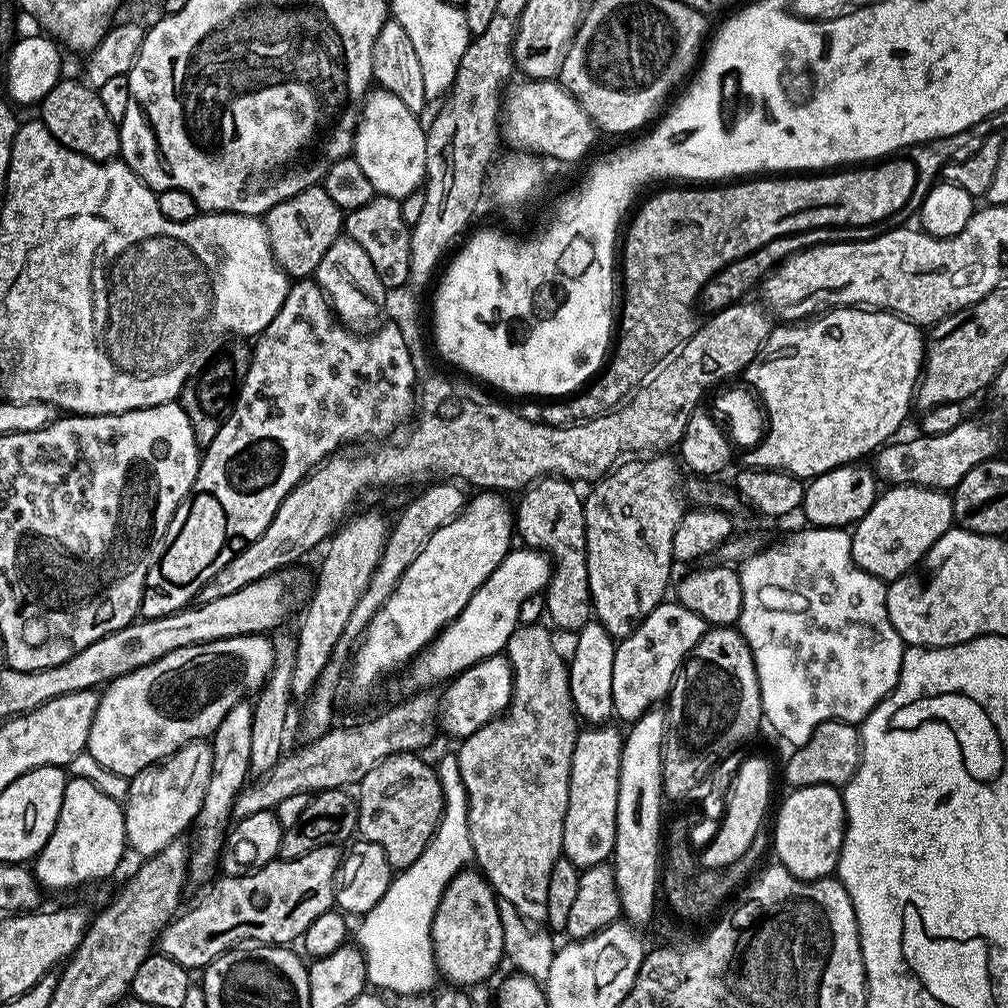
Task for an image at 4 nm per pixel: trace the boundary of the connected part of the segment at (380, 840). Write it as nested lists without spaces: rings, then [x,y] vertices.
[[[403,752],[386,758],[374,766],[358,785],[356,826],[369,844],[377,844],[383,850],[388,865],[394,870],[410,866],[426,850],[430,838],[440,821],[444,809],[442,786],[436,777],[436,769],[423,760],[423,755]]]

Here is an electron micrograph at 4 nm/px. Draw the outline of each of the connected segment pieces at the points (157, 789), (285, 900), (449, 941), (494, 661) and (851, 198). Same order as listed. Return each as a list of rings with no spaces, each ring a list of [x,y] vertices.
[[[207,739],[203,740],[191,740],[186,746],[182,746],[180,749],[169,756],[167,760],[161,760],[158,764],[152,764],[148,768],[143,768],[137,776],[131,777],[128,782],[128,797],[122,802],[124,810],[124,838],[129,849],[132,848],[140,855],[140,858],[147,858],[158,854],[158,850],[162,850],[174,840],[179,840],[185,834],[184,831],[191,829],[196,822],[196,816],[200,813],[200,807],[202,806],[202,798],[206,798],[206,786],[210,782],[210,766],[212,765],[212,745]]]
[[[335,844],[318,846],[310,850],[310,854],[302,854],[302,858],[293,860],[277,858],[254,872],[245,872],[243,876],[221,875],[213,879],[211,883],[197,891],[200,893],[193,898],[192,905],[188,909],[185,907],[163,928],[158,936],[159,951],[163,955],[174,958],[174,962],[178,962],[183,968],[200,970],[214,957],[221,956],[241,942],[288,946],[293,943],[291,940],[299,941],[303,937],[306,926],[310,926],[310,922],[314,922],[318,914],[326,914],[333,907],[336,871],[340,869],[342,859],[340,850]]]
[[[476,870],[459,872],[449,882],[432,923],[432,949],[436,971],[452,986],[484,984],[504,959],[502,922],[499,921],[497,895],[492,885]]]
[[[507,655],[491,656],[489,660],[478,662],[458,673],[447,681],[446,686],[448,689],[444,696],[442,692],[438,700],[438,724],[455,738],[463,738],[482,730],[486,722],[507,709],[512,700],[512,667]]]
[[[888,158],[883,162],[873,163],[871,166],[856,166],[851,170],[832,170],[827,174],[788,174],[783,178],[744,178],[739,182],[728,182],[723,186],[668,186],[665,192],[656,192],[644,205],[641,203],[635,209],[636,217],[629,219],[626,231],[622,236],[622,300],[624,296],[624,309],[618,312],[618,331],[614,336],[614,347],[610,352],[610,359],[606,367],[581,391],[563,402],[556,402],[552,408],[551,423],[565,425],[569,422],[583,422],[593,420],[595,416],[603,416],[617,406],[623,405],[655,373],[658,366],[663,365],[688,339],[696,333],[698,319],[692,313],[698,304],[701,290],[710,282],[712,275],[722,270],[730,262],[750,254],[750,250],[758,250],[758,246],[766,246],[770,238],[782,238],[782,234],[801,232],[807,228],[842,228],[845,226],[859,226],[862,224],[880,224],[887,221],[895,212],[906,206],[910,194],[914,190],[916,180],[916,166],[908,158]]]

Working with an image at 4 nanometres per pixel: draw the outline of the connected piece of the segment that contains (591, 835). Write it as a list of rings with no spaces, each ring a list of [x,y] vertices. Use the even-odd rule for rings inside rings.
[[[588,726],[577,731],[574,758],[570,762],[570,802],[566,806],[566,826],[562,834],[563,859],[574,862],[578,869],[598,866],[611,857],[616,841],[618,822],[618,782],[622,762],[622,732],[613,726]]]

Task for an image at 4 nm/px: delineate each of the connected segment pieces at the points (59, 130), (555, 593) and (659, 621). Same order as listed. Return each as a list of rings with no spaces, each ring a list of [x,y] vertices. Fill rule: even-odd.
[[[60,79],[54,90],[40,101],[38,111],[39,119],[62,146],[91,160],[114,160],[120,156],[120,129],[101,106],[99,91],[85,84],[83,79]]]
[[[545,476],[535,484],[523,489],[520,505],[514,508],[514,528],[525,545],[543,552],[552,565],[552,576],[543,593],[547,619],[552,619],[569,634],[580,631],[583,624],[593,619],[592,595],[588,589],[588,567],[586,566],[586,518],[581,493],[576,493],[577,485],[570,480],[561,480],[558,476]]]
[[[662,602],[647,616],[647,618],[630,633],[623,637],[616,645],[614,654],[614,713],[617,717],[621,716],[625,722],[637,720],[643,712],[655,709],[656,704],[665,699],[672,691],[672,683],[676,677],[676,671],[680,665],[692,655],[694,646],[699,642],[706,631],[706,625],[694,610],[686,610],[679,602]]]

